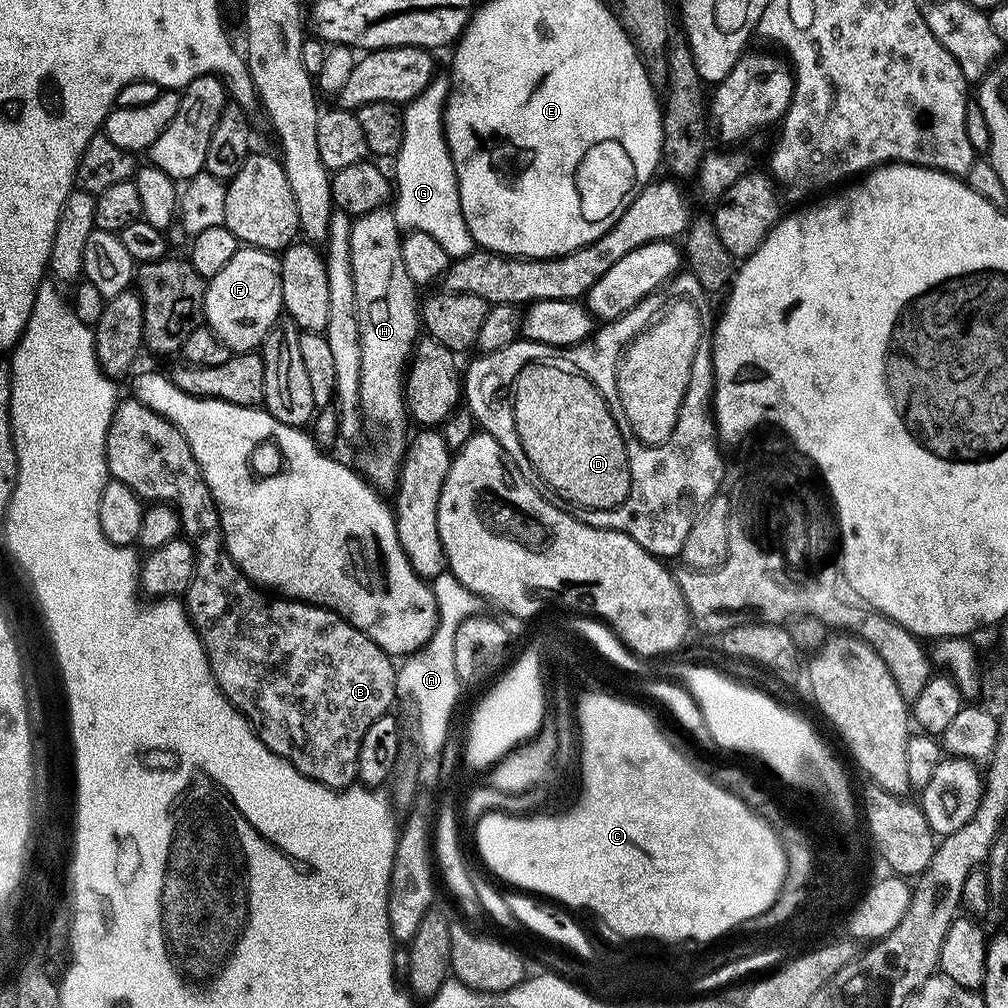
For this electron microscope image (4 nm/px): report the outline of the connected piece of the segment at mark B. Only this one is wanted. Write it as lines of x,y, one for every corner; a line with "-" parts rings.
247,576
238,578
226,586
224,604
220,612
216,612
214,616
208,616
206,622
192,622
192,627
196,629
200,640
204,643
204,653
208,655
208,665
212,671
212,677
216,680
216,685
223,690
224,697
247,718
256,737
271,752
278,754
283,760
288,760
306,778
325,784
328,788
347,790
357,783
358,750
362,746
362,738
366,738
366,730
370,730
370,722
389,715
393,711
392,704
397,703
395,684
398,668
393,657
382,651
364,632
359,632
353,624
349,624
343,616
339,616
331,608
269,594
265,589
253,584

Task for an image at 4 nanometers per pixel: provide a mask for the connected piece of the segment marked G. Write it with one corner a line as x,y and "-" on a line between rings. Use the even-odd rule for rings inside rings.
424,96
408,101
402,112
403,132
400,148
394,155
394,215
396,225
405,233
425,232
446,250
450,258
469,256
474,241
460,209
460,187
456,167
444,138
444,104
438,102
432,112
420,108
426,102

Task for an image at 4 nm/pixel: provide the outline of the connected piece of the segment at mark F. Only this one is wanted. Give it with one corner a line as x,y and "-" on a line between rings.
240,246
234,258
230,258
230,262
207,281
203,319
233,353
259,349
266,334
281,319
284,299
279,270
279,259
265,248

